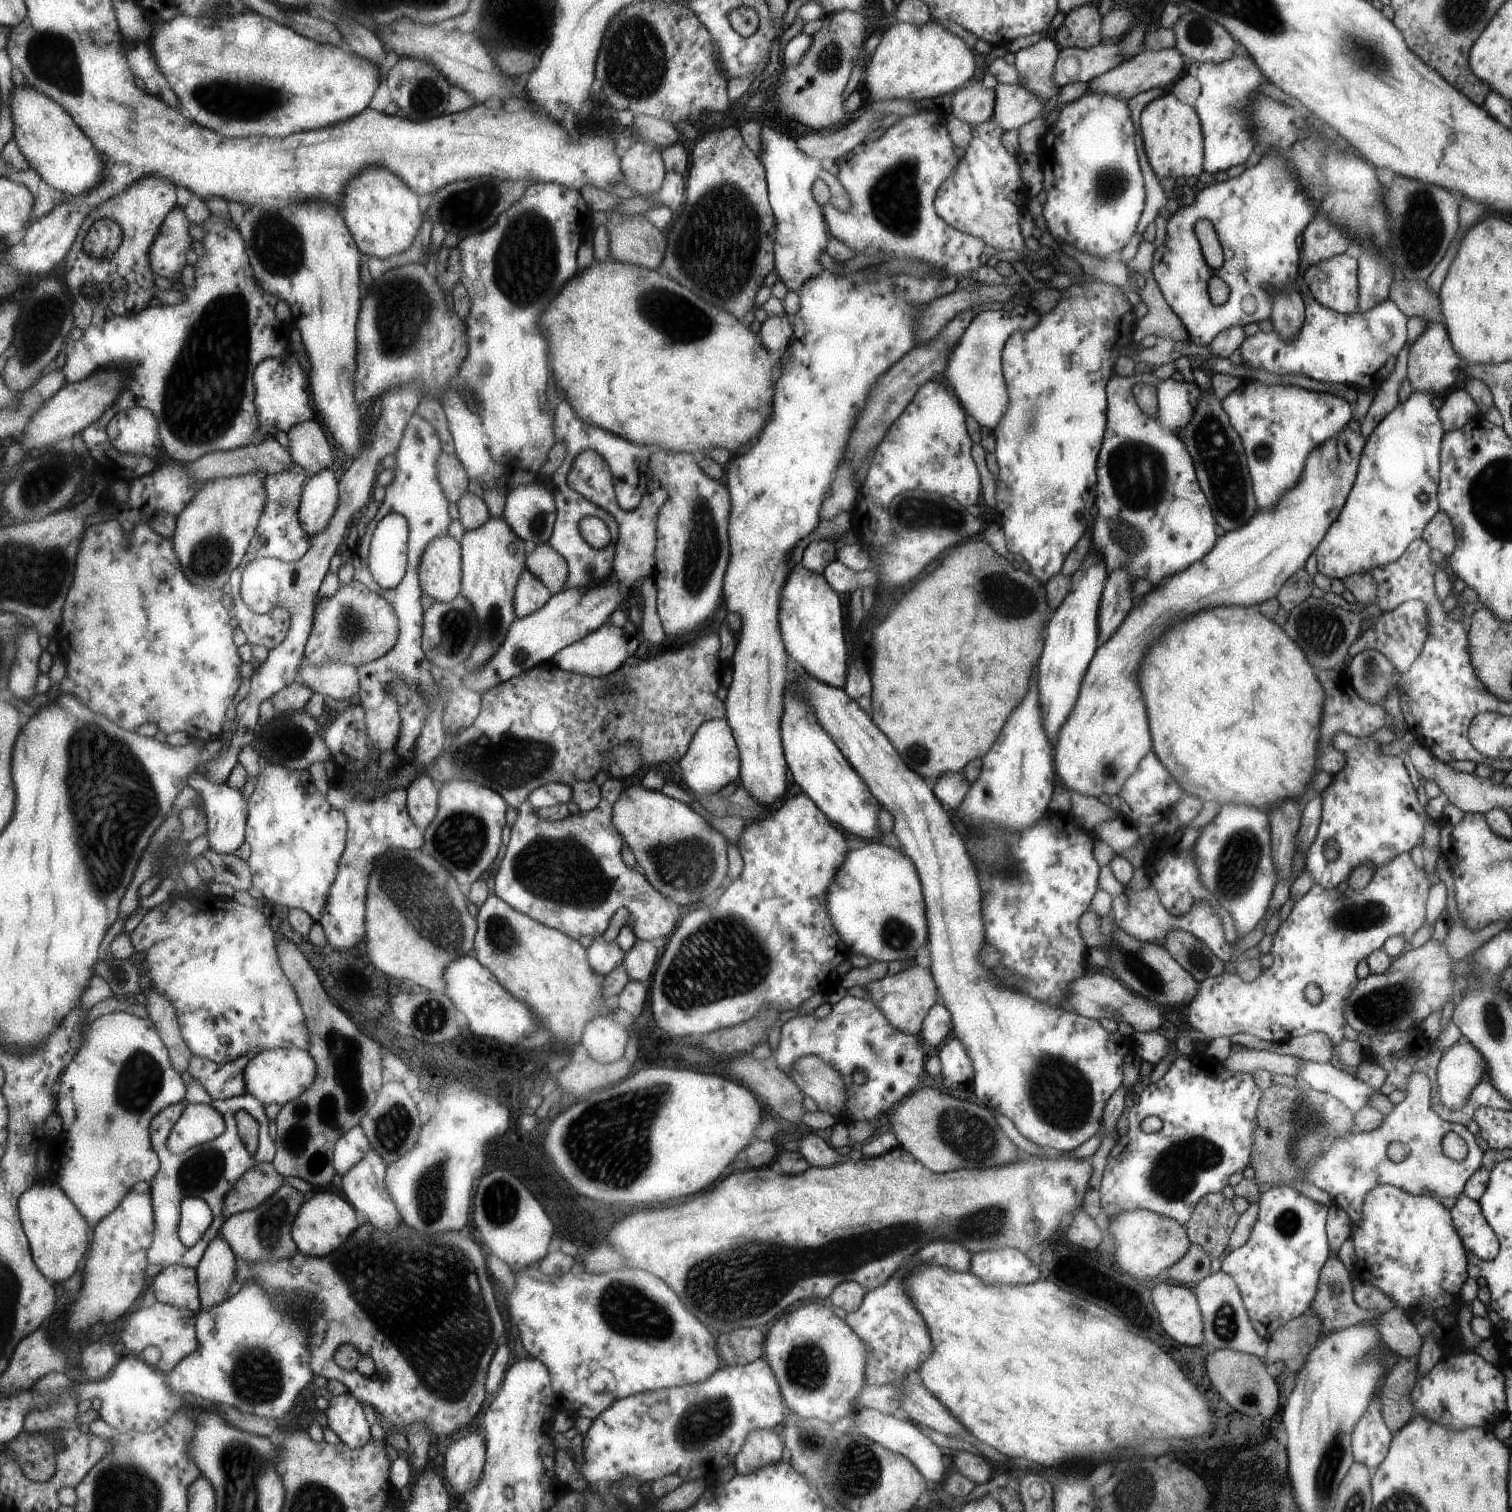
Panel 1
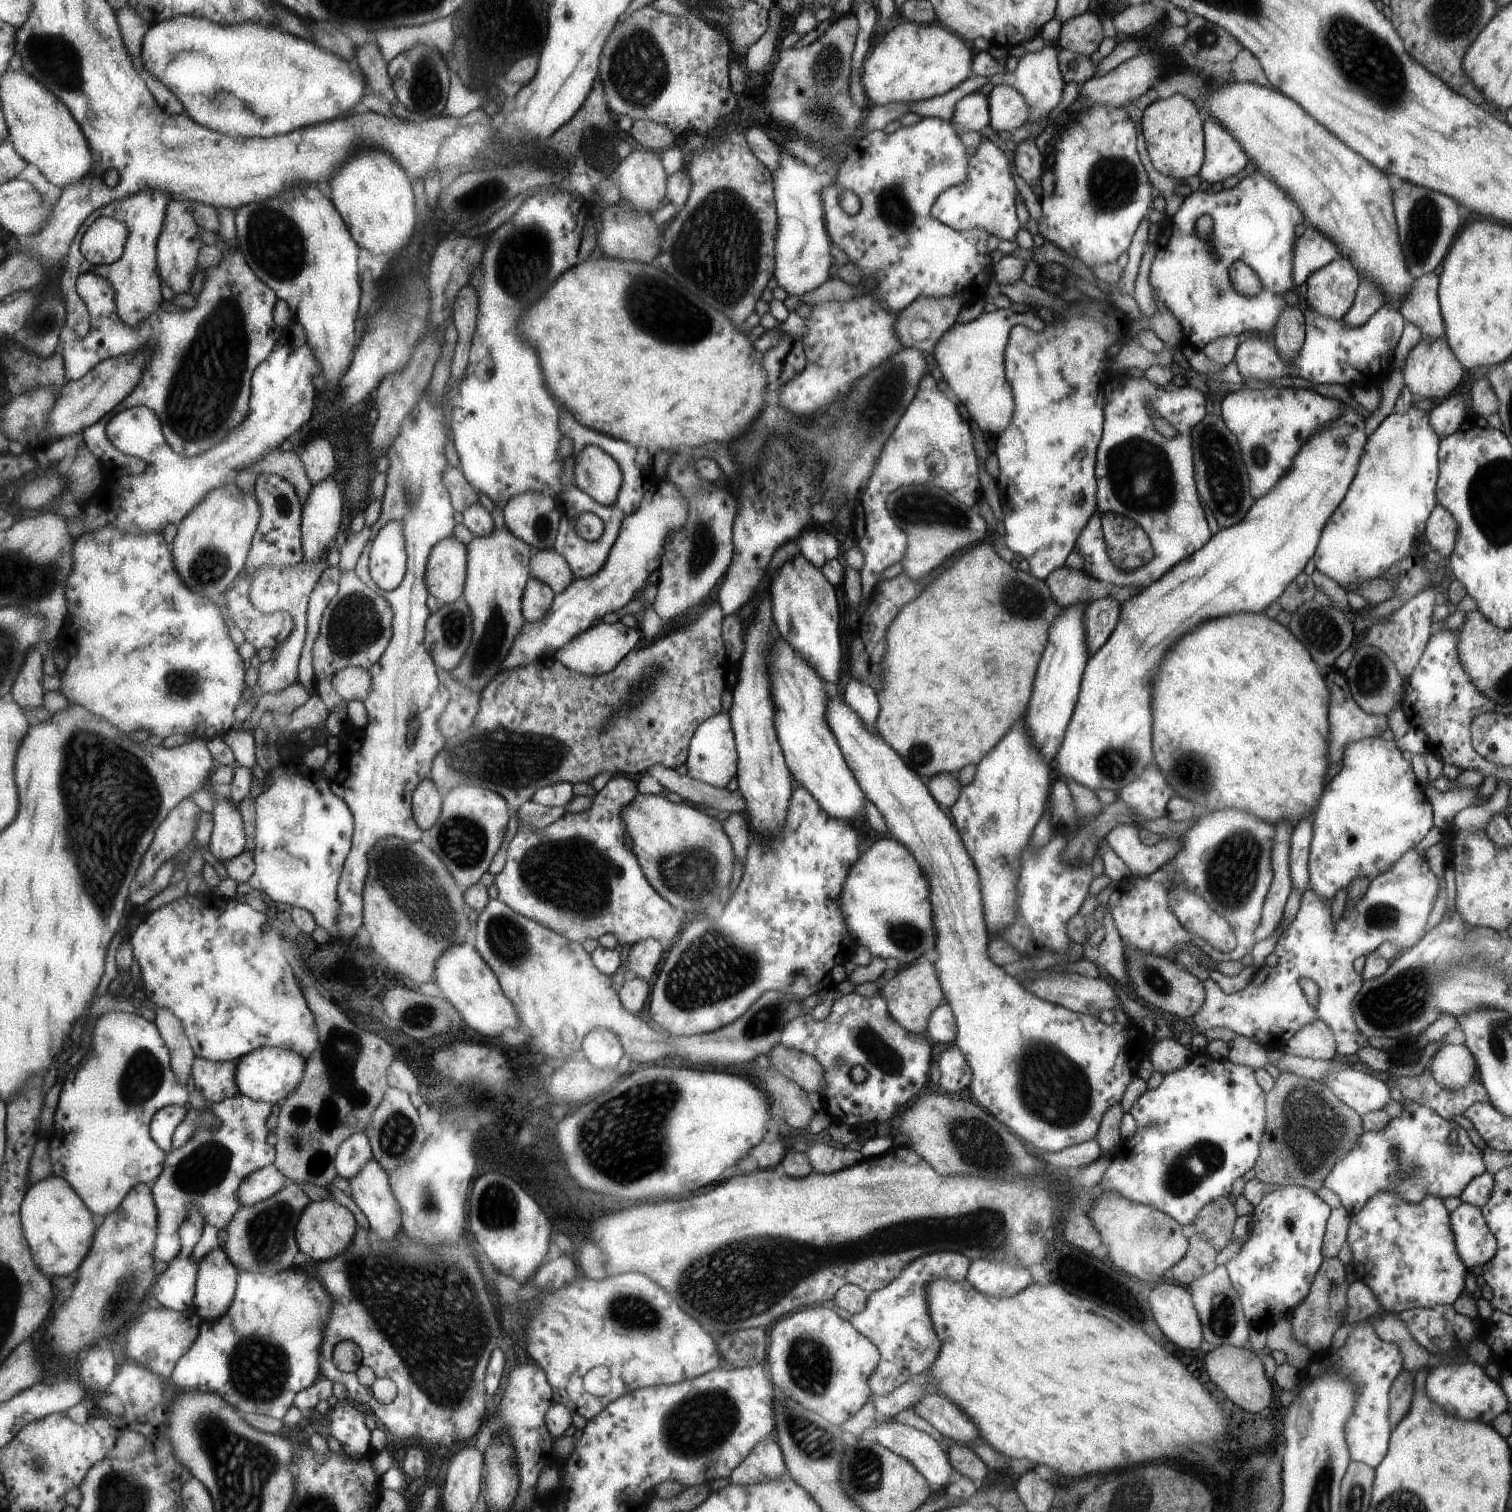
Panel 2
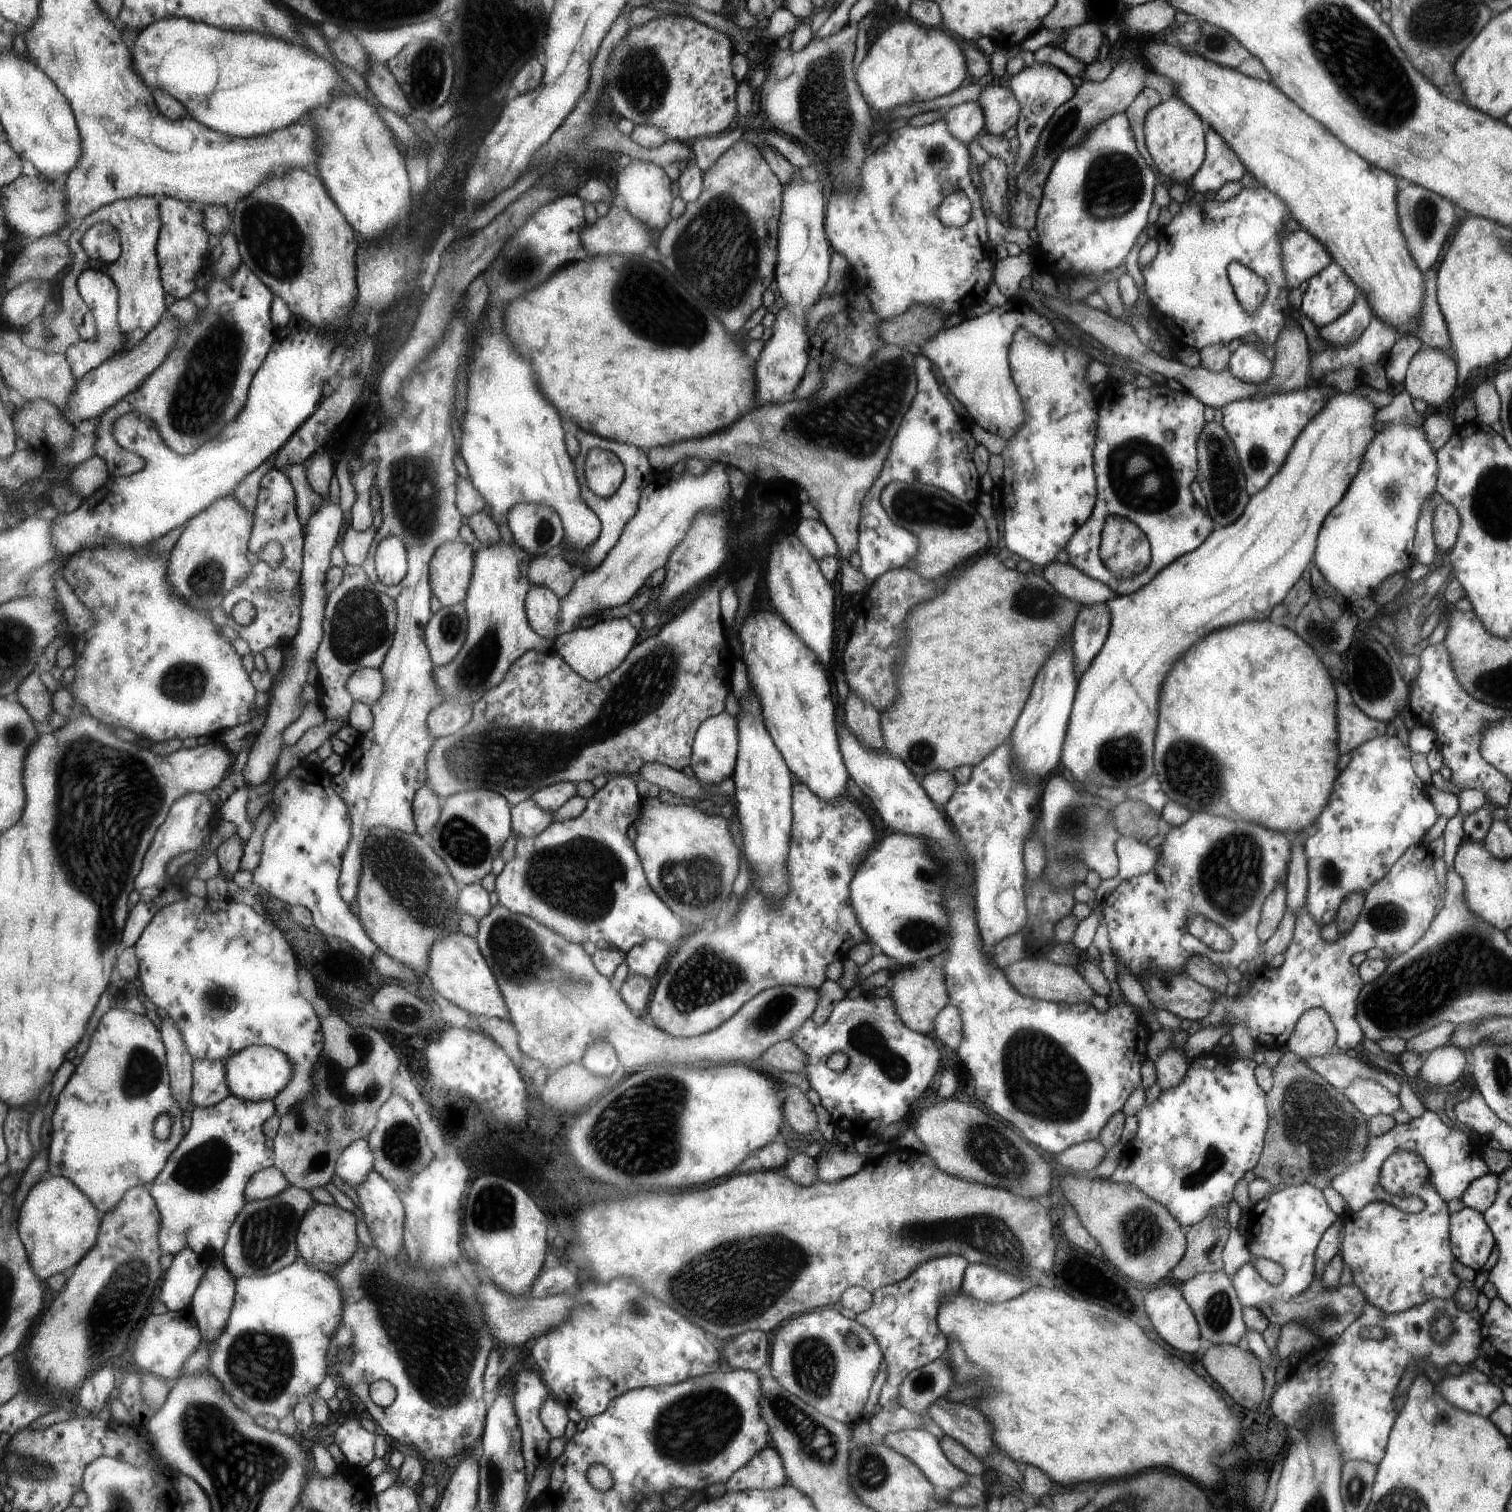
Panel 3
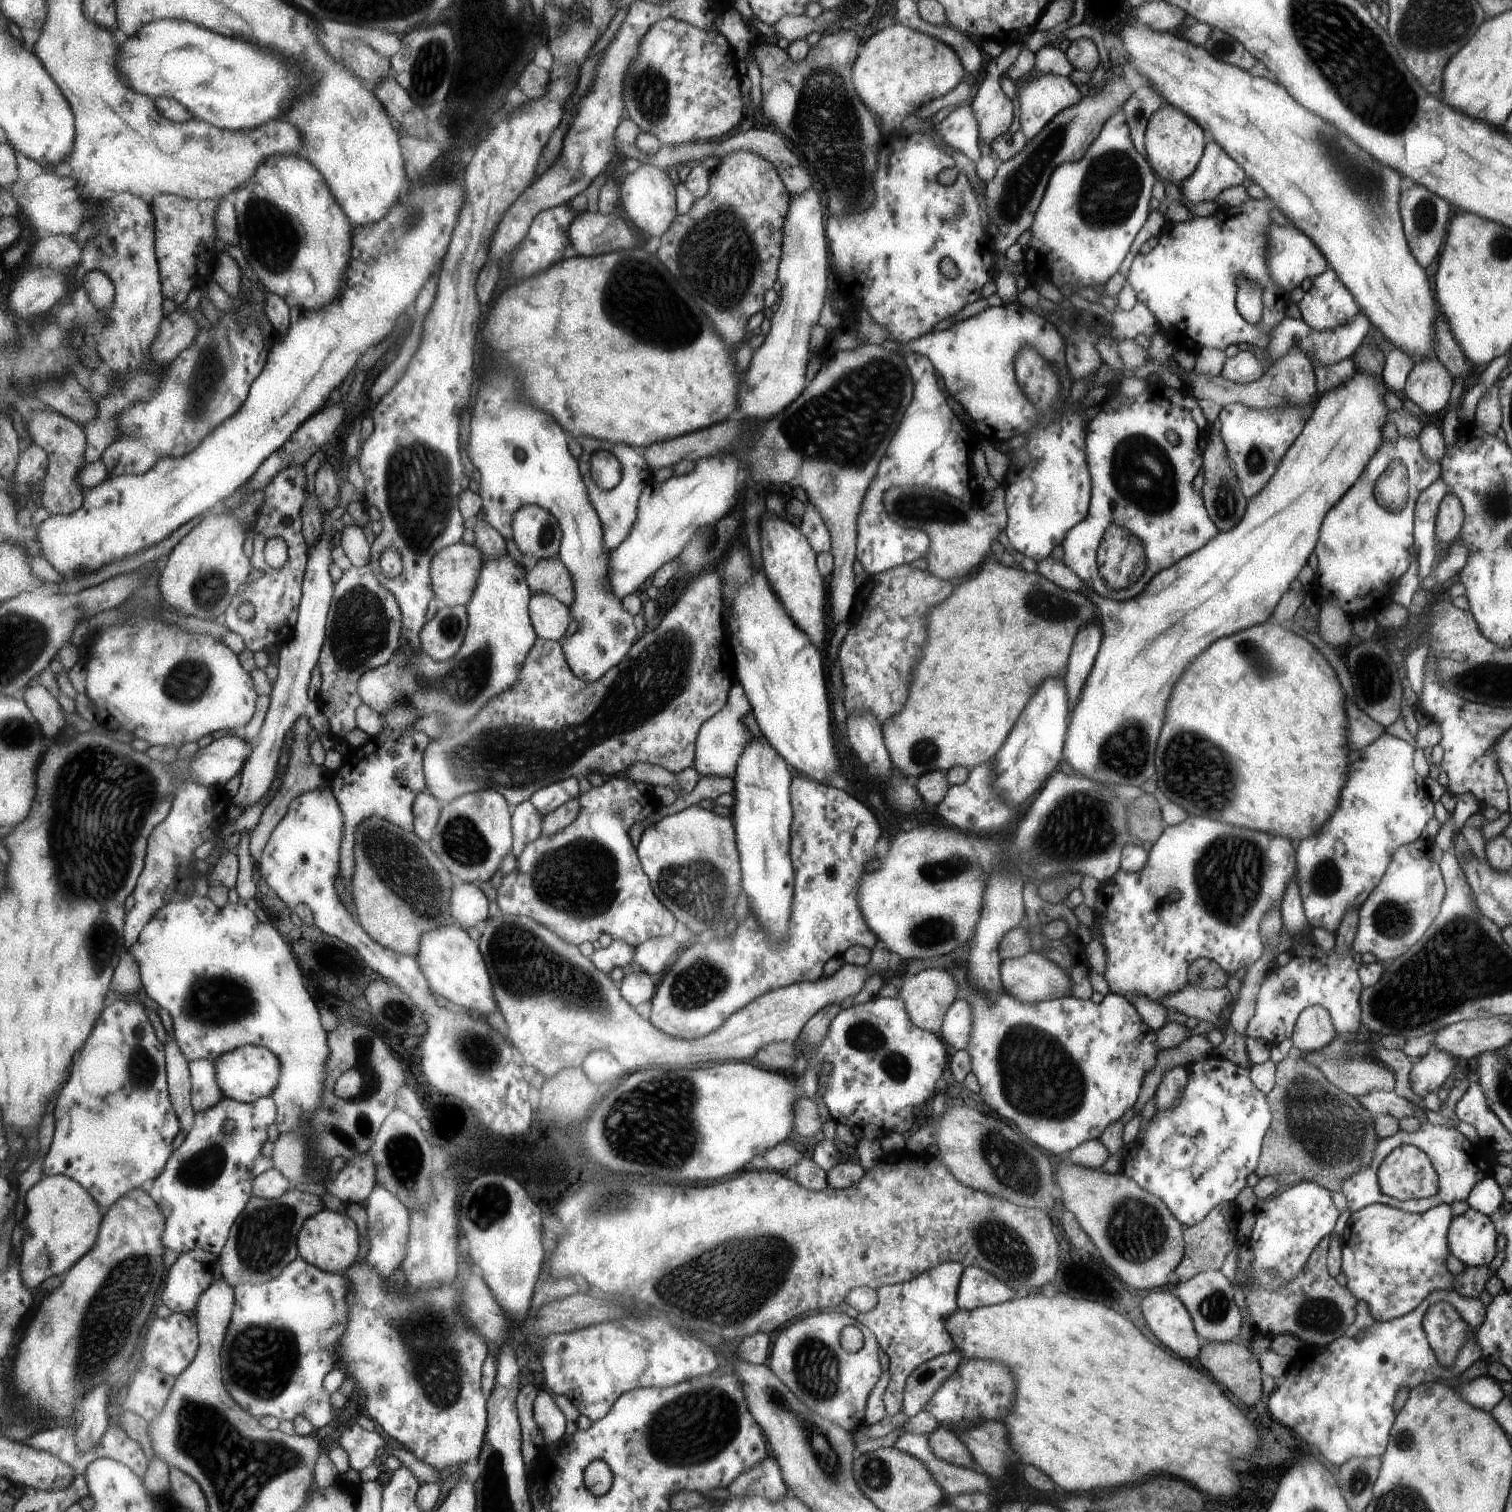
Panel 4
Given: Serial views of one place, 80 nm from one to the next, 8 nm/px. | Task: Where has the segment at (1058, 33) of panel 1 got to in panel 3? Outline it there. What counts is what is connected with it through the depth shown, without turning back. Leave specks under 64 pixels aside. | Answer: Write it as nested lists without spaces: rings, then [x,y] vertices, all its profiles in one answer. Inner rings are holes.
[[[1087,18],[1080,25],[1071,27],[1067,34],[1063,36],[1063,42],[1061,48],[1073,58],[1076,58],[1078,61],[1081,61],[1084,65],[1088,65],[1092,63],[1095,59],[1097,59],[1097,52],[1099,52],[1099,47],[1102,46],[1101,42],[1103,42],[1103,27],[1097,28],[1097,24],[1094,21],[1091,21],[1091,18]]]

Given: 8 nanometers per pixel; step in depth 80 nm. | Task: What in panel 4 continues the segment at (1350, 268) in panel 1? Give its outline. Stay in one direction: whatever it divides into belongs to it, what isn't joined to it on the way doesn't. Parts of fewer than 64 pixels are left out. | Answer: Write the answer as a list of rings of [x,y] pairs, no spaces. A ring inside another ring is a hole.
[[[1331,267],[1312,278],[1311,287],[1297,305],[1301,320],[1316,331],[1344,325],[1360,312],[1353,294]]]

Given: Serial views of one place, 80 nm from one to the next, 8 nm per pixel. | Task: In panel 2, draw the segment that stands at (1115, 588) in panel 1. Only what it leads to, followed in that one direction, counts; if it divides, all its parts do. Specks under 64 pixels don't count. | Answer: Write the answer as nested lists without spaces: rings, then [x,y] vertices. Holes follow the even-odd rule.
[[[1112,598],[1089,601],[1085,610],[1087,626],[1088,654],[1092,655],[1105,644],[1119,618],[1120,603]]]

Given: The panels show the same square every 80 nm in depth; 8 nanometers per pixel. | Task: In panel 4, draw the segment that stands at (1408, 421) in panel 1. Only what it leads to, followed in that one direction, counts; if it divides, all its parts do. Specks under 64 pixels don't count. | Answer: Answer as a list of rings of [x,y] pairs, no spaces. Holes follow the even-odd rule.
[[[1399,434],[1393,444],[1382,442],[1368,461],[1365,474],[1357,478],[1357,486],[1353,486],[1349,494],[1344,494],[1328,510],[1313,550],[1317,558],[1316,583],[1329,592],[1331,603],[1337,605],[1349,619],[1373,616],[1390,601],[1392,587],[1416,554],[1412,537],[1415,500],[1424,488],[1440,476],[1441,470],[1439,462],[1429,462],[1425,458],[1419,439]],[[1391,460],[1401,460],[1407,471],[1408,498],[1401,512],[1387,512],[1373,498],[1375,480]]]

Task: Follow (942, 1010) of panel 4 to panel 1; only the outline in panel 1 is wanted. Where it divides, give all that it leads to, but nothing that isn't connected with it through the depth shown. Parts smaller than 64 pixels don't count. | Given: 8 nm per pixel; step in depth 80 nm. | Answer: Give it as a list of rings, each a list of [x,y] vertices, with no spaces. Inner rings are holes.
[[[913,964],[906,970],[901,970],[890,976],[871,981],[865,985],[867,998],[872,1000],[885,1014],[885,1018],[897,1030],[905,1034],[917,1034],[922,1029],[922,1023],[928,1010],[935,1002],[935,983],[927,968],[921,968],[921,964]]]

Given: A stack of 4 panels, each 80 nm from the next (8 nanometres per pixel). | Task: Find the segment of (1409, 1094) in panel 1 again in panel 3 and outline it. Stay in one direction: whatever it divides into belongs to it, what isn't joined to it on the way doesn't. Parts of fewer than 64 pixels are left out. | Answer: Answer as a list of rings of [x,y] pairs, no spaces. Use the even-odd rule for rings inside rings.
[[[1425,1109],[1421,1117],[1411,1119],[1411,1122],[1396,1124],[1382,1135],[1370,1136],[1361,1160],[1352,1163],[1333,1178],[1330,1187],[1343,1197],[1349,1212],[1363,1209],[1365,1205],[1373,1201],[1387,1203],[1406,1213],[1420,1212],[1424,1206],[1420,1198],[1391,1195],[1379,1184],[1381,1164],[1395,1151],[1414,1152],[1425,1161],[1435,1192],[1445,1202],[1460,1199],[1476,1178],[1483,1177],[1488,1172],[1480,1147],[1475,1146],[1463,1131],[1446,1127],[1437,1114]]]

